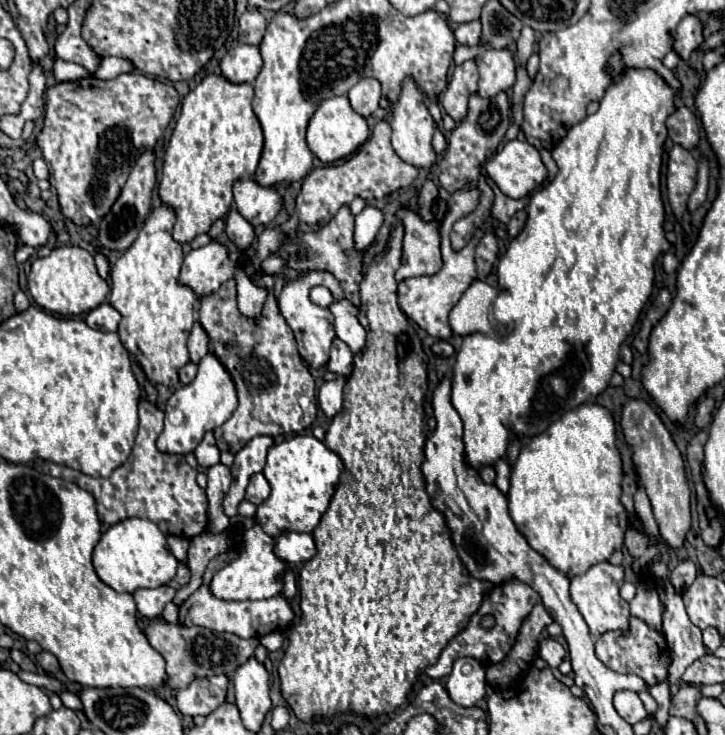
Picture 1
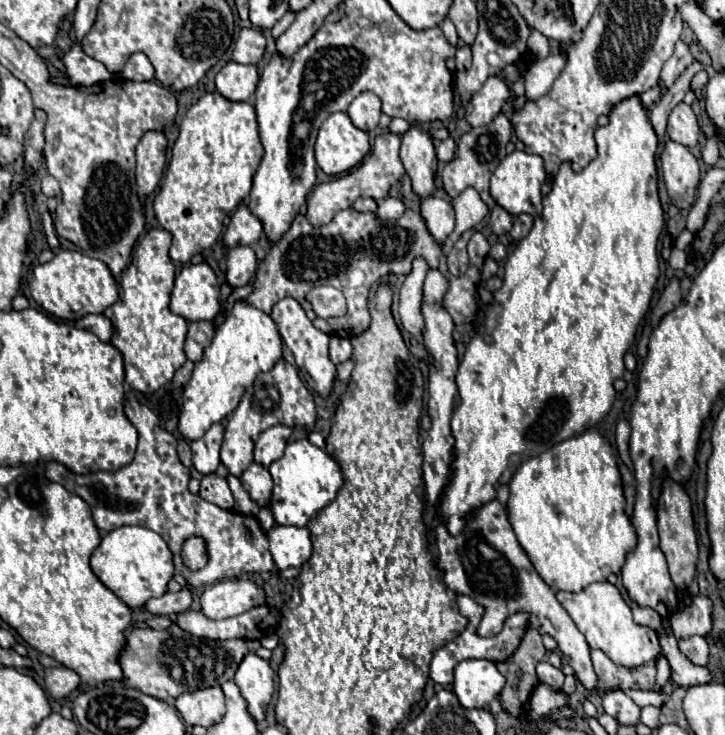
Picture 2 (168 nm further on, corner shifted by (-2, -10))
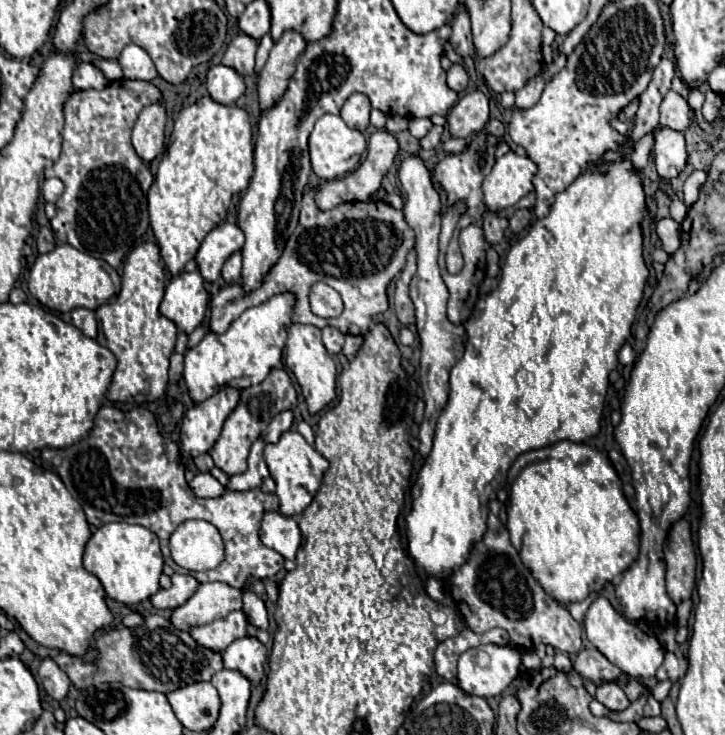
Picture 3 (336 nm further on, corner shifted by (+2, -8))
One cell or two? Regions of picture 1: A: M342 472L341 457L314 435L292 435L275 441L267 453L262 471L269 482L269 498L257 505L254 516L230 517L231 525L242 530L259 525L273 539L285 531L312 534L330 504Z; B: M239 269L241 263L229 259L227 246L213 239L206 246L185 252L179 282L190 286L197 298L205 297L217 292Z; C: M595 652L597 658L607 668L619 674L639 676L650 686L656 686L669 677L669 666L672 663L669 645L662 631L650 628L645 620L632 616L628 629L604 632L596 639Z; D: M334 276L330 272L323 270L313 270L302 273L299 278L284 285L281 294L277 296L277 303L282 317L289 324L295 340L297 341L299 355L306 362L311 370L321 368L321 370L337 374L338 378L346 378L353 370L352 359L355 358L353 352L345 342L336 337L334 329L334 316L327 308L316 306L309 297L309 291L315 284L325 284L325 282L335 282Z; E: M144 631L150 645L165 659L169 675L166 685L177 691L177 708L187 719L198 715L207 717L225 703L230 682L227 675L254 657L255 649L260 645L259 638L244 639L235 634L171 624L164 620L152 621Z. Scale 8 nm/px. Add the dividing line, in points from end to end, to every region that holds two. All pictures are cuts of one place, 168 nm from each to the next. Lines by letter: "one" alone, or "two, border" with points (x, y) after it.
A: one
B: one
C: one
D: two, border (336, 337), (328, 348), (329, 357), (324, 369)
E: two, border (226, 675), (219, 673), (197, 677), (177, 691)

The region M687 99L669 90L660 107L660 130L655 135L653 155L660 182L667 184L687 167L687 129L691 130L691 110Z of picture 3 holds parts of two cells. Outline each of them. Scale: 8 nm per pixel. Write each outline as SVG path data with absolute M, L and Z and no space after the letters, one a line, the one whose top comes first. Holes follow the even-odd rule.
M669 90L660 107L660 127L687 134L691 130L691 110L687 99L681 94Z
M660 127L655 135L651 160L654 161L660 182L663 184L677 178L687 167L688 140L683 140L685 137L686 134L665 127Z

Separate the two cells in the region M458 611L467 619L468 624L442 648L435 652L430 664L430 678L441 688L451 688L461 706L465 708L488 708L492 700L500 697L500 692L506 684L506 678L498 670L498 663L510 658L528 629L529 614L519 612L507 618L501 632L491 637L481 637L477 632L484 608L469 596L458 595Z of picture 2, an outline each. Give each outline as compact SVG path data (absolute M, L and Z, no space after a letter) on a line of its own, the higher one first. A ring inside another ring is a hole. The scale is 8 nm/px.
M458 595L456 605L458 605L460 614L467 619L468 624L459 635L454 637L454 640L447 642L442 648L439 648L439 650L435 652L433 659L431 659L430 678L441 688L451 687L452 681L454 681L455 666L463 660L487 659L499 663L510 658L512 654L515 653L515 650L517 650L519 644L521 644L521 639L523 639L523 635L525 635L528 629L529 614L519 612L507 618L499 634L495 634L495 636L491 637L481 637L477 632L477 628L484 608L481 607L480 604L477 604L473 598L464 595Z
M467 659L454 669L451 690L465 708L488 708L500 697L506 678L498 670L498 663L487 659Z

